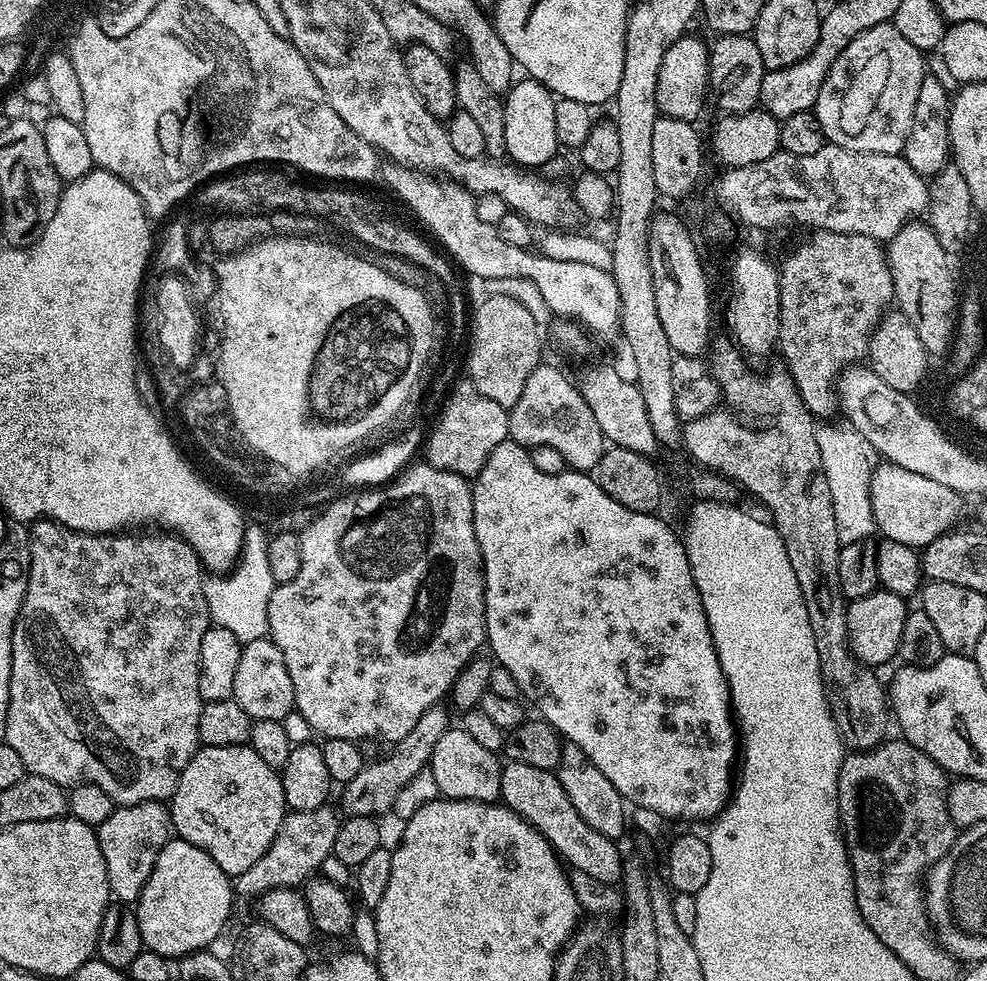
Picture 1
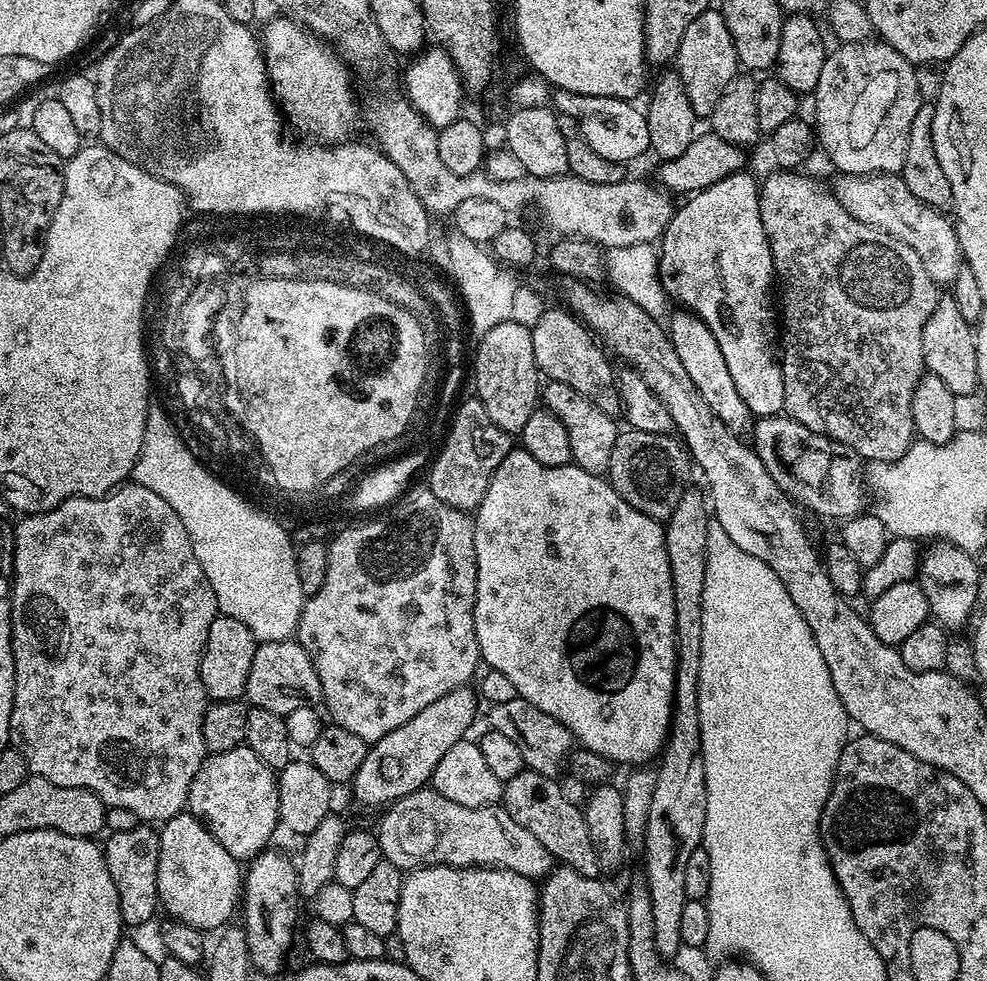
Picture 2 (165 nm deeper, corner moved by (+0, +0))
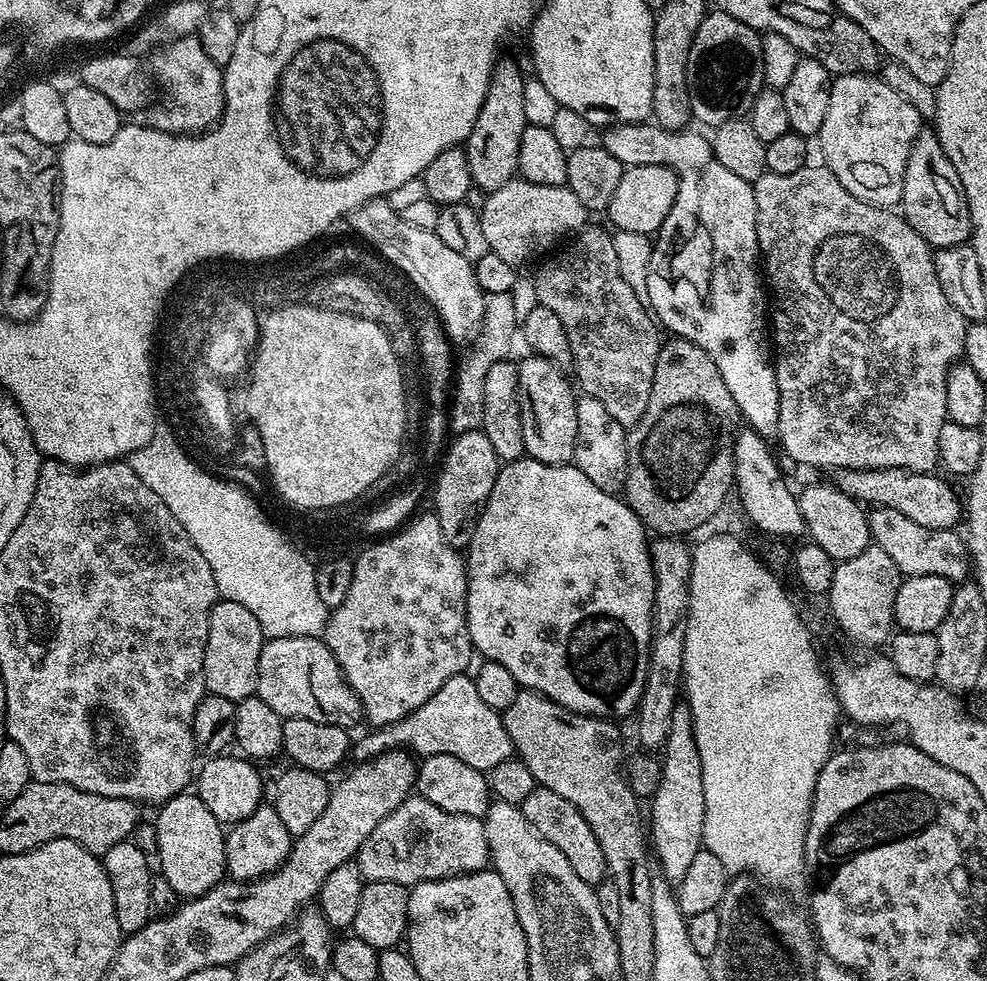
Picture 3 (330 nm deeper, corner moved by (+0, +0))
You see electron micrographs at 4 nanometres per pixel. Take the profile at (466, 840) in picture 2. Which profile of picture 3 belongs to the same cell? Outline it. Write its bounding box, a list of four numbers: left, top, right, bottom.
[354,794,490,886]

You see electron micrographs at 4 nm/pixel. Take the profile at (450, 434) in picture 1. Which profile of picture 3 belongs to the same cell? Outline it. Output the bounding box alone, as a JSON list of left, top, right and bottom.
[434,430,502,550]

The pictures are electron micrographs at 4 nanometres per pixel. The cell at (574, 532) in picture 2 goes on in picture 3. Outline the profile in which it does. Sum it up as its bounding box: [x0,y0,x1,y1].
[466,458,654,718]

